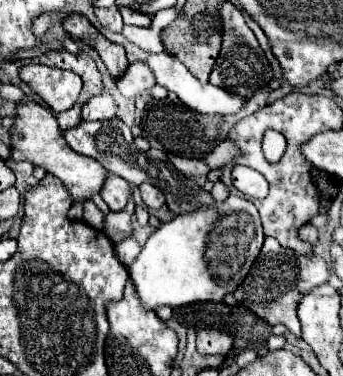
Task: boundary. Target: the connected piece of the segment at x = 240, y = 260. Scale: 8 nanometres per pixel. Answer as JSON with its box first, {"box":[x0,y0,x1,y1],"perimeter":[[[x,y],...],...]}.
{"box":[127,196,263,310],"perimeter":[[[229,196],[225,202],[219,202],[217,206],[229,206],[227,214],[221,214],[217,208],[201,208],[193,214],[175,216],[173,220],[161,224],[143,246],[141,254],[135,258],[135,262],[127,268],[129,278],[137,290],[137,296],[145,310],[157,310],[161,306],[169,308],[181,308],[195,302],[223,302],[223,298],[237,290],[237,286],[247,276],[251,264],[255,262],[261,246],[263,246],[263,228],[259,220],[259,212],[253,202]]]}

